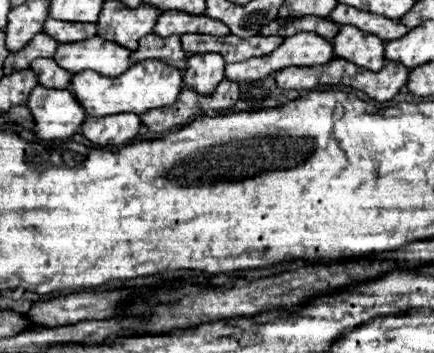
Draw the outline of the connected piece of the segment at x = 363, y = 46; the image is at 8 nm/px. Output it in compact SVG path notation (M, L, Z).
M343 26L333 40L333 54L359 68L379 72L385 64L385 44L377 36L365 34L353 26Z

